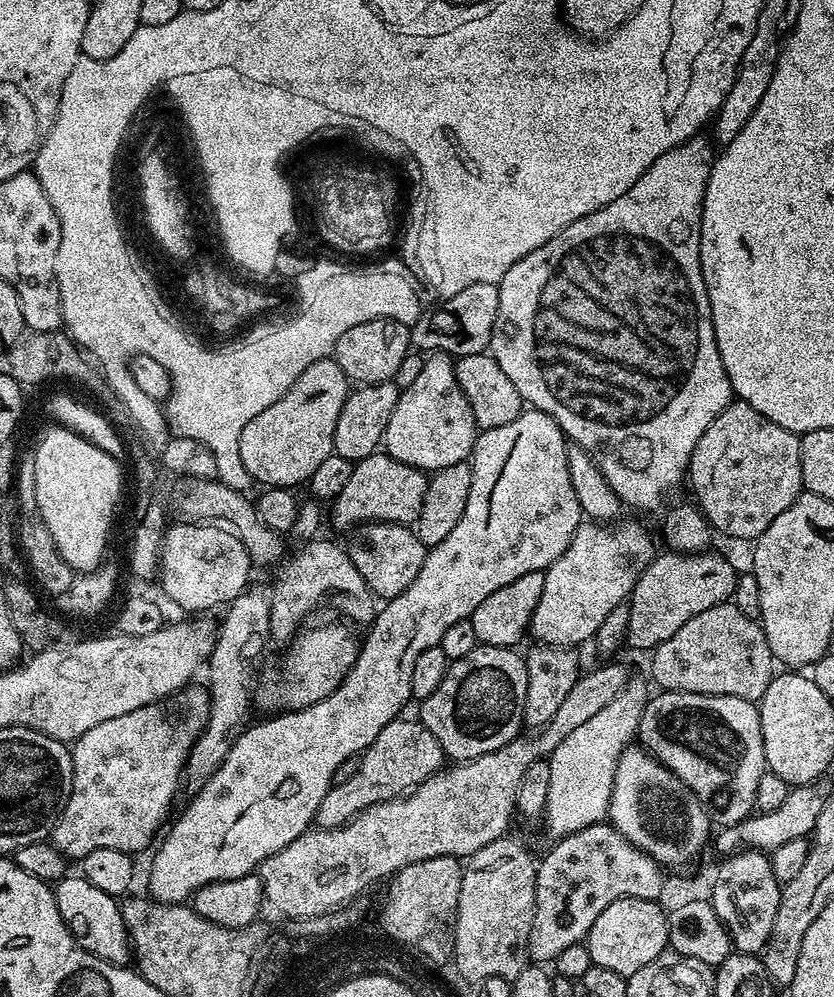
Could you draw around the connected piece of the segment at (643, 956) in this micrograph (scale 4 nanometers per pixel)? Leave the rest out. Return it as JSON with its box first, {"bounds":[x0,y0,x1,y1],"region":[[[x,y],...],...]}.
{"bounds":[586,898,668,977],"region":[[[618,898],[618,902],[610,902],[594,918],[594,926],[590,926],[586,937],[592,963],[630,977],[642,970],[646,962],[654,962],[668,948],[668,912],[662,905],[646,898]]]}

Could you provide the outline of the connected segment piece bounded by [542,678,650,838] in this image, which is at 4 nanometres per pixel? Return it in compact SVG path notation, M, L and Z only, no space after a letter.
M636 678L629 679L628 685L598 714L592 717L583 725L577 726L567 738L562 738L562 746L558 746L547 757L550 766L550 794L548 795L548 805L544 808L542 824L548 827L548 832L552 838L569 836L578 830L586 830L586 826L603 824L608 820L608 807L612 797L612 787L614 786L614 770L618 766L618 758L637 739L642 714L646 710L650 699L650 691L642 681Z

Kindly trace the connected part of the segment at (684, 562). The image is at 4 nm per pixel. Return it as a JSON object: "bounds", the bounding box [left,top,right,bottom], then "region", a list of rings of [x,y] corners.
{"bounds":[627,550,738,650],"region":[[[664,550],[659,553],[648,565],[638,582],[632,587],[632,595],[627,601],[630,610],[630,622],[628,623],[627,647],[645,648],[651,650],[657,648],[666,638],[674,638],[690,618],[702,614],[702,610],[710,610],[710,606],[729,603],[734,594],[738,568],[735,568],[724,556],[719,556],[713,550],[701,550],[695,552],[674,552]]]}

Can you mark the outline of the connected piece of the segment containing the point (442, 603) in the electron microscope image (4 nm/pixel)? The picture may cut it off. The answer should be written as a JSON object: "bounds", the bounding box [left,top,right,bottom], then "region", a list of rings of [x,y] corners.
{"bounds":[148,410,582,904],"region":[[[525,410],[520,413],[518,418],[514,418],[514,422],[506,422],[506,426],[498,426],[497,428],[485,428],[477,435],[476,445],[472,447],[470,457],[472,466],[470,498],[466,498],[466,510],[462,510],[462,518],[458,518],[458,526],[454,526],[454,530],[450,530],[450,534],[446,534],[446,538],[442,542],[438,542],[438,546],[428,549],[428,556],[422,562],[422,570],[418,570],[418,578],[414,578],[414,582],[410,582],[410,586],[406,586],[406,590],[402,590],[402,594],[387,601],[377,611],[370,625],[372,633],[365,640],[362,640],[356,654],[356,663],[344,675],[344,680],[340,683],[339,688],[334,689],[326,698],[322,698],[302,710],[297,712],[284,710],[279,714],[272,714],[276,716],[262,721],[261,724],[254,725],[255,723],[253,723],[251,726],[245,727],[244,731],[232,741],[222,766],[218,766],[216,773],[206,781],[199,792],[191,797],[192,801],[189,802],[188,809],[181,814],[176,825],[172,828],[172,833],[165,838],[160,849],[157,850],[156,857],[152,860],[152,869],[148,872],[148,888],[152,891],[149,892],[151,899],[161,904],[184,904],[197,888],[213,884],[216,880],[233,880],[253,875],[259,869],[260,863],[266,858],[270,858],[270,854],[278,854],[278,850],[290,846],[290,842],[294,842],[294,838],[298,838],[313,827],[318,806],[322,806],[322,798],[326,798],[326,794],[332,789],[332,785],[337,779],[336,771],[352,755],[355,757],[357,754],[365,752],[370,746],[370,742],[374,742],[374,738],[378,738],[378,734],[382,734],[382,726],[397,719],[403,713],[400,711],[407,706],[408,700],[413,699],[410,678],[414,675],[414,662],[418,662],[418,654],[422,654],[422,650],[437,647],[442,634],[446,634],[446,630],[450,630],[450,626],[454,626],[454,622],[462,622],[471,618],[474,610],[478,610],[478,606],[482,606],[482,602],[486,598],[490,598],[490,594],[494,594],[494,590],[502,590],[502,586],[514,582],[514,578],[522,578],[522,574],[544,572],[563,554],[566,546],[570,546],[574,534],[580,529],[582,513],[578,506],[578,497],[574,494],[574,486],[570,483],[570,466],[566,458],[568,446],[569,441],[565,437],[564,431],[560,429],[558,421],[550,418],[544,412],[535,410]]]}

